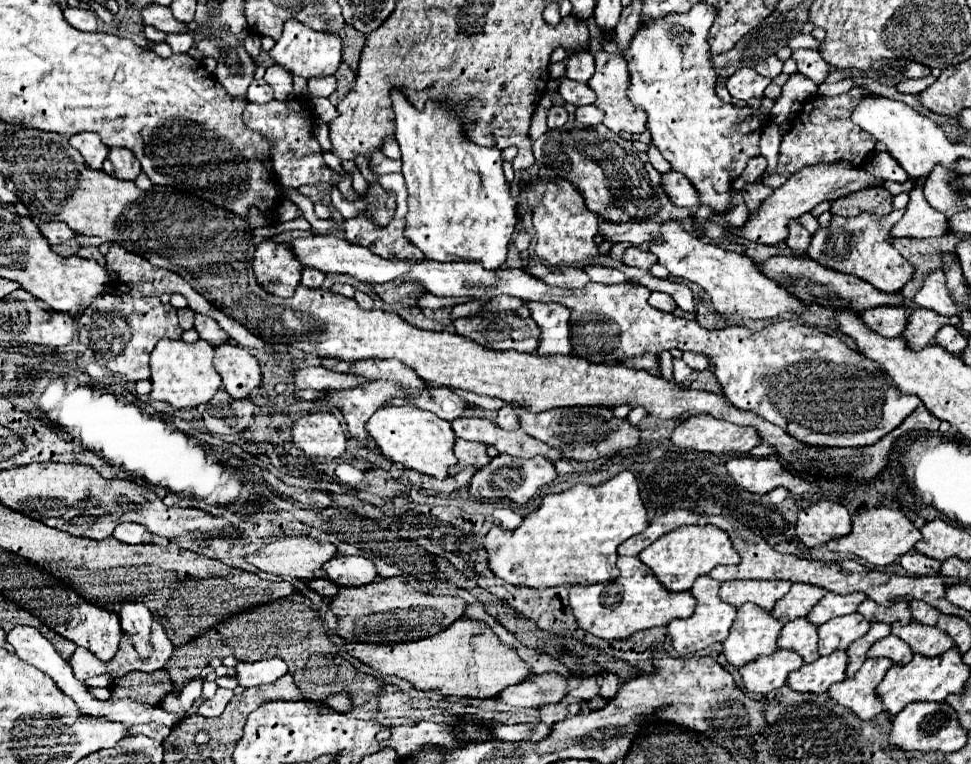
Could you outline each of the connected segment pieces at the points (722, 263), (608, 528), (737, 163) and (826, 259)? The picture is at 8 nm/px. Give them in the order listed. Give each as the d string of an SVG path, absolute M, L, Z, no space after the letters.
M667 221L661 225L661 231L651 239L649 251L659 257L659 263L667 267L671 275L703 287L713 299L717 313L737 313L751 319L773 319L789 311L797 315L803 311L801 301L779 285L773 285L773 281L767 279L749 257L737 251L725 251L723 247L713 245L703 237L691 235L677 221Z
M621 471L603 485L577 483L575 487L569 487L563 493L545 495L543 503L533 513L529 513L517 529L507 531L499 525L491 527L491 531L485 535L485 549L489 553L491 571L509 585L527 585L543 589L565 583L571 585L607 583L613 581L619 573L617 547L625 539L645 531L647 525L649 525L647 509L639 497L639 483L631 471Z
M697 3L689 9L689 13L669 13L653 21L643 21L629 47L623 51L623 57L629 69L627 95L633 105L647 113L647 129L651 131L653 145L675 171L681 171L695 185L701 203L713 207L715 211L725 211L731 205L731 183L743 173L747 161L759 155L759 137L765 129L765 121L769 123L769 115L765 117L759 107L737 107L723 103L717 97L717 75L707 43L707 33L715 21L715 15L717 13L711 5Z
M904 209L893 210L885 217L875 217L873 213L859 213L857 217L833 215L829 227L819 227L813 233L807 255L821 263L823 267L857 275L859 279L869 281L873 287L885 293L899 291L913 275L913 267L901 257L893 247L891 227L903 217Z

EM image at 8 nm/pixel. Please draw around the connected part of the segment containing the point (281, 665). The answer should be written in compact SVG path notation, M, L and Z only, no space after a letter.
M263 659L255 663L237 663L235 677L243 687L255 687L263 683L273 683L287 673L287 665L281 659Z

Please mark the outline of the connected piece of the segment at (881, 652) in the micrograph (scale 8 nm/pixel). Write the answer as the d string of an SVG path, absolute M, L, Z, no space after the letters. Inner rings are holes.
M885 637L885 639L879 639L867 653L869 657L889 657L893 659L895 663L899 665L905 665L911 661L913 657L913 651L909 649L909 645L905 645L905 641L901 641L899 637Z

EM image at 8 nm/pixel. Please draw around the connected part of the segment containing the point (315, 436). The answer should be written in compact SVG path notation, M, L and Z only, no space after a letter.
M313 411L291 427L293 445L317 457L339 457L345 451L345 433L331 411Z

